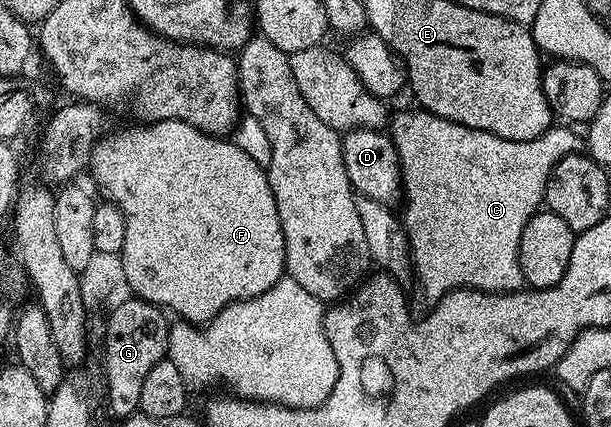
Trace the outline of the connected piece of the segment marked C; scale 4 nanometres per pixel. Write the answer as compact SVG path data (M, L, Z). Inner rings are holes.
M413 108L414 110L402 110L398 115L391 117L388 122L388 133L390 135L390 140L393 142L394 147L396 148L396 152L398 153L398 160L400 162L400 168L402 169L402 188L404 191L404 207L406 206L406 214L404 213L404 225L406 227L406 234L410 238L410 256L412 259L412 270L416 275L416 278L419 278L422 281L422 286L426 289L426 294L430 297L430 300L437 300L439 298L445 297L446 294L449 294L451 291L455 289L455 287L459 286L462 288L478 288L483 285L482 277L485 274L514 274L514 276L521 275L522 269L520 268L520 256L518 253L520 252L520 236L524 232L524 224L528 224L528 220L533 214L538 213L540 207L543 205L544 199L546 197L546 185L548 184L548 176L552 172L552 168L558 163L562 157L566 154L581 154L584 150L584 138L580 133L577 134L577 129L571 128L566 124L554 124L551 125L550 129L545 130L544 133L538 138L533 138L532 140L520 140L517 142L516 140L504 140L500 136L496 136L492 132L484 132L483 130L473 130L472 128L468 128L467 126L461 126L460 124L456 124L455 122L449 122L448 120L444 120L440 116L436 116L435 114L430 114L426 110L421 108Z

